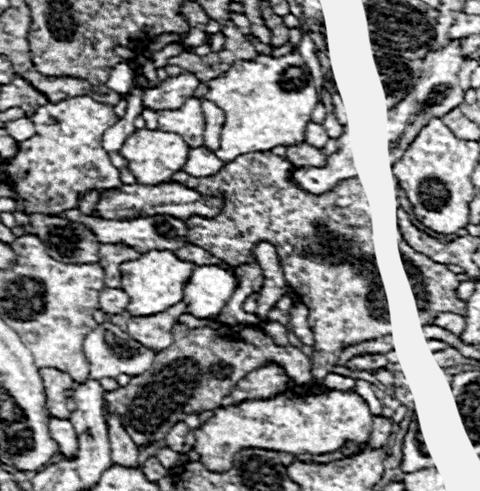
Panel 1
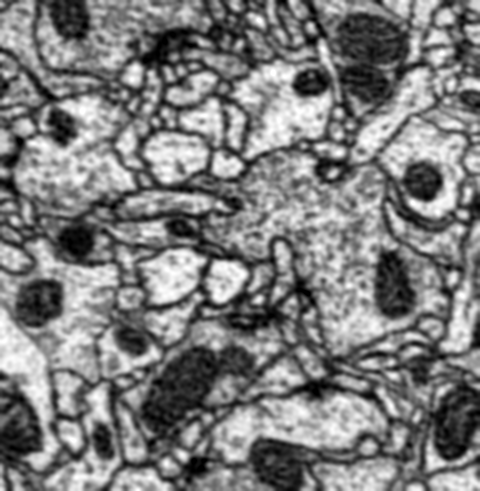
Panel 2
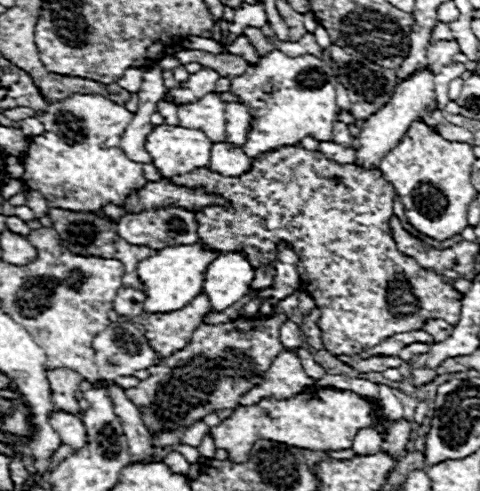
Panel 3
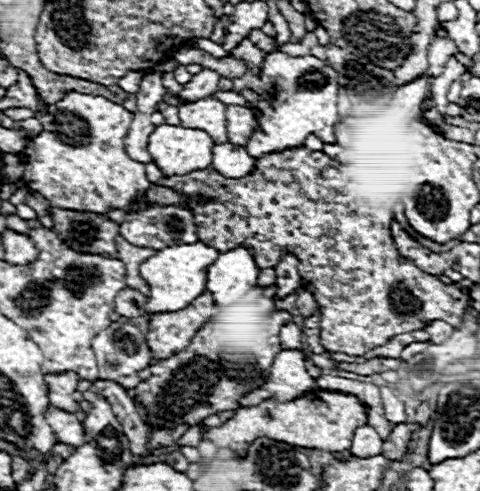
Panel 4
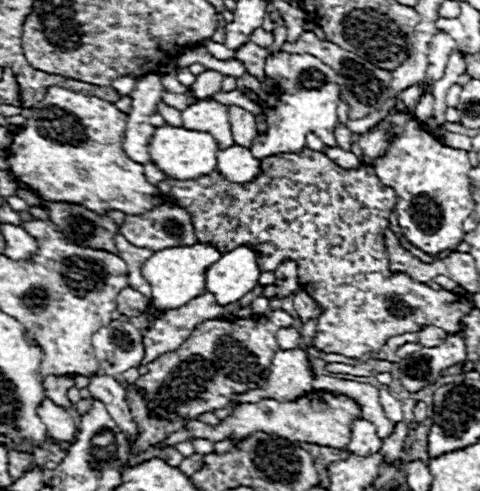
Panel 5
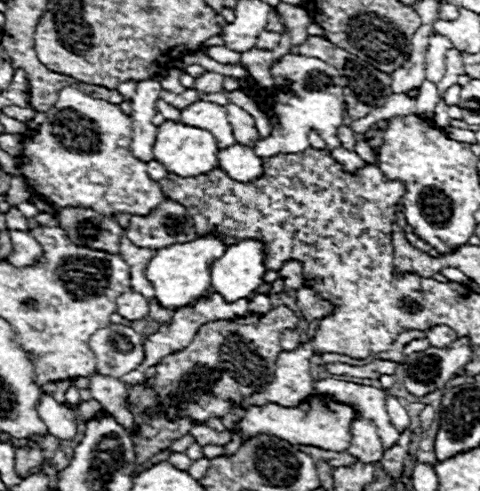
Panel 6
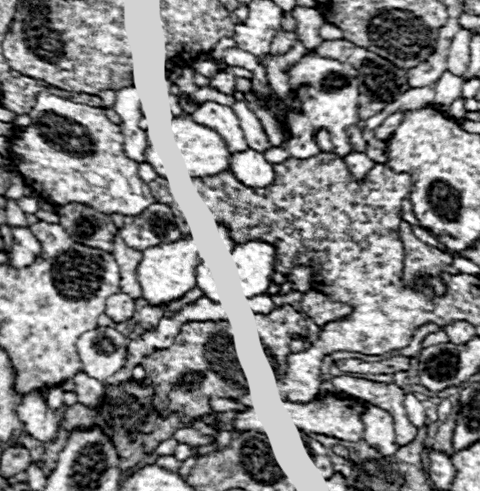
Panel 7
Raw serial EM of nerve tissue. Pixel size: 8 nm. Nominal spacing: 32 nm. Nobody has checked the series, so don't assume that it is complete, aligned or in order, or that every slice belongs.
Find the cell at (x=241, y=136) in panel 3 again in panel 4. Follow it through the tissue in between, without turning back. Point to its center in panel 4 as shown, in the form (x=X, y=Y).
(x=241, y=120)

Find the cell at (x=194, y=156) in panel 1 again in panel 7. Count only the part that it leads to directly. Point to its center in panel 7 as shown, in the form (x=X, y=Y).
(x=254, y=171)

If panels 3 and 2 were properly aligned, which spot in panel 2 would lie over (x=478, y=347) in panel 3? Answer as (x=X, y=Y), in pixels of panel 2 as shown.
(x=473, y=349)

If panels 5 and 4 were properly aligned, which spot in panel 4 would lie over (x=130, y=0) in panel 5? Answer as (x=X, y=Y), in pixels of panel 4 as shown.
(x=133, y=1)

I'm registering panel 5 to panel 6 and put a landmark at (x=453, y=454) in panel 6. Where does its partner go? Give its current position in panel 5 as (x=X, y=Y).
(x=449, y=449)

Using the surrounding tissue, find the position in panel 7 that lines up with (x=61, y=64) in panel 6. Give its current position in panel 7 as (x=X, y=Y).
(x=32, y=70)

